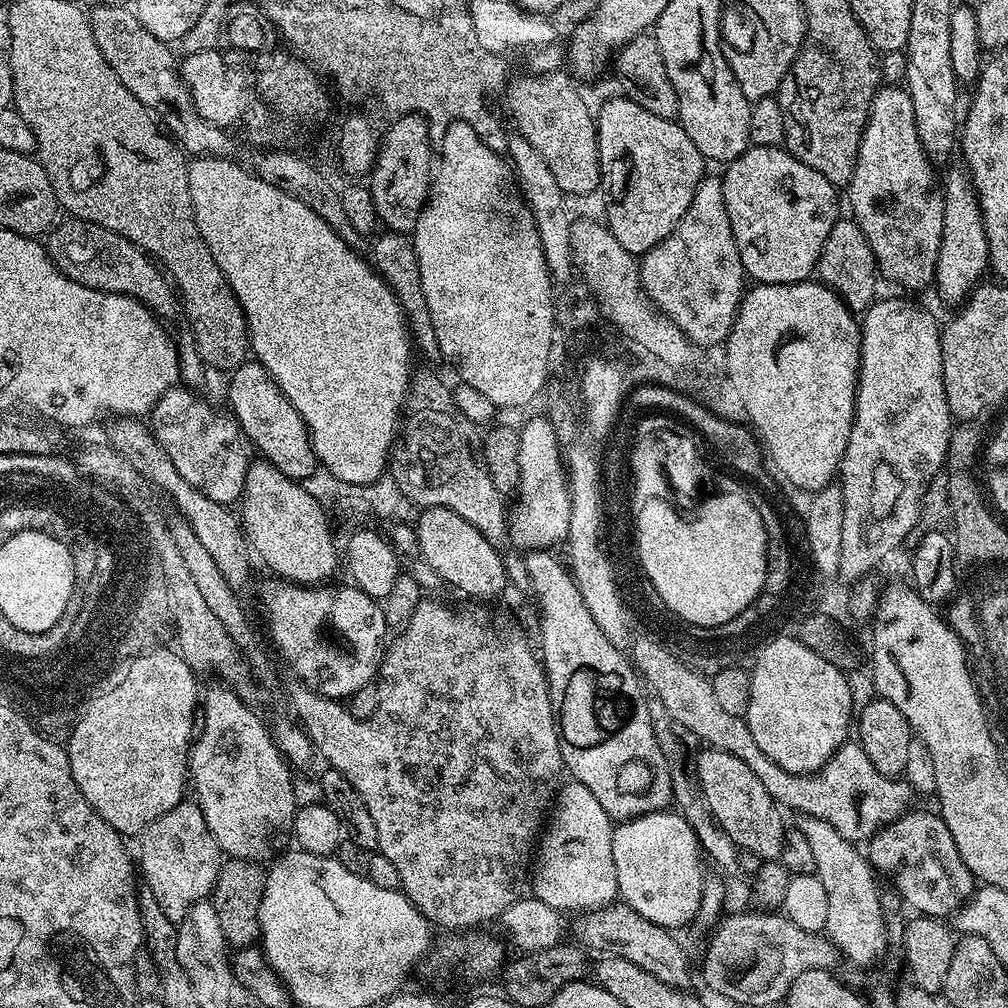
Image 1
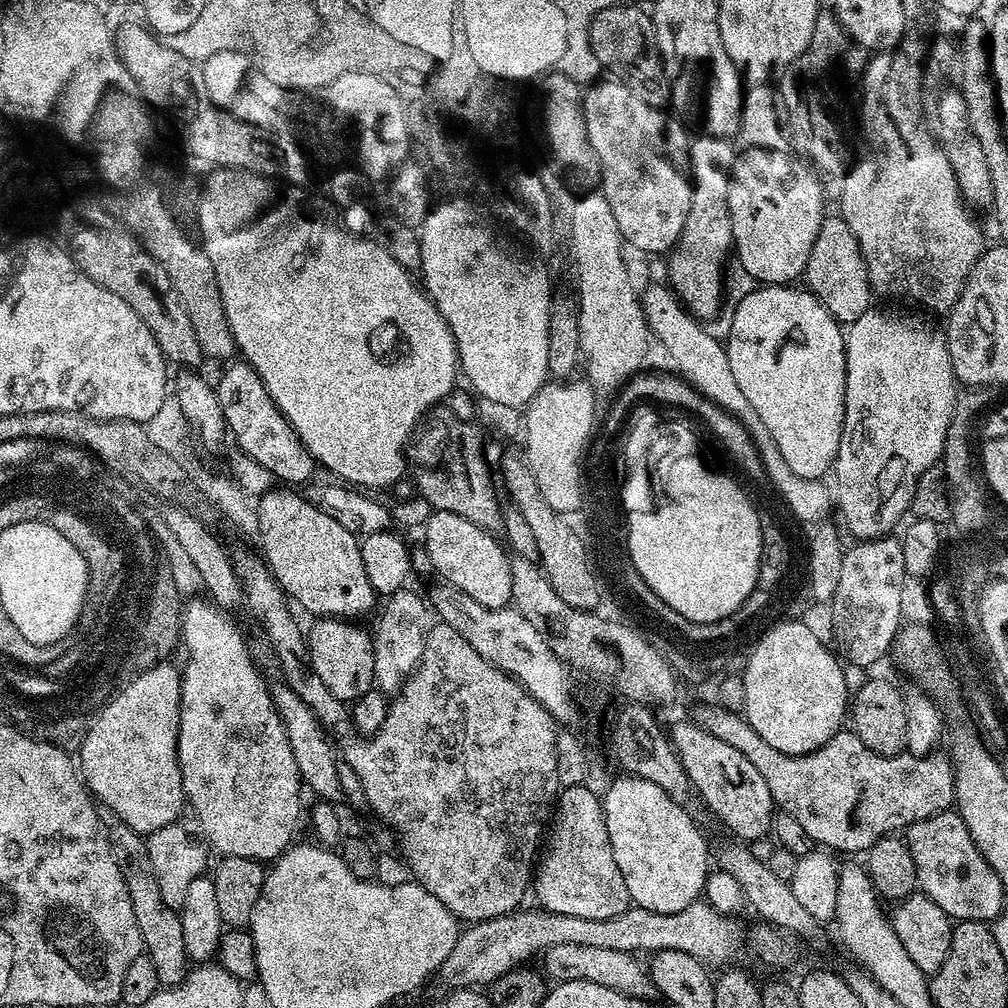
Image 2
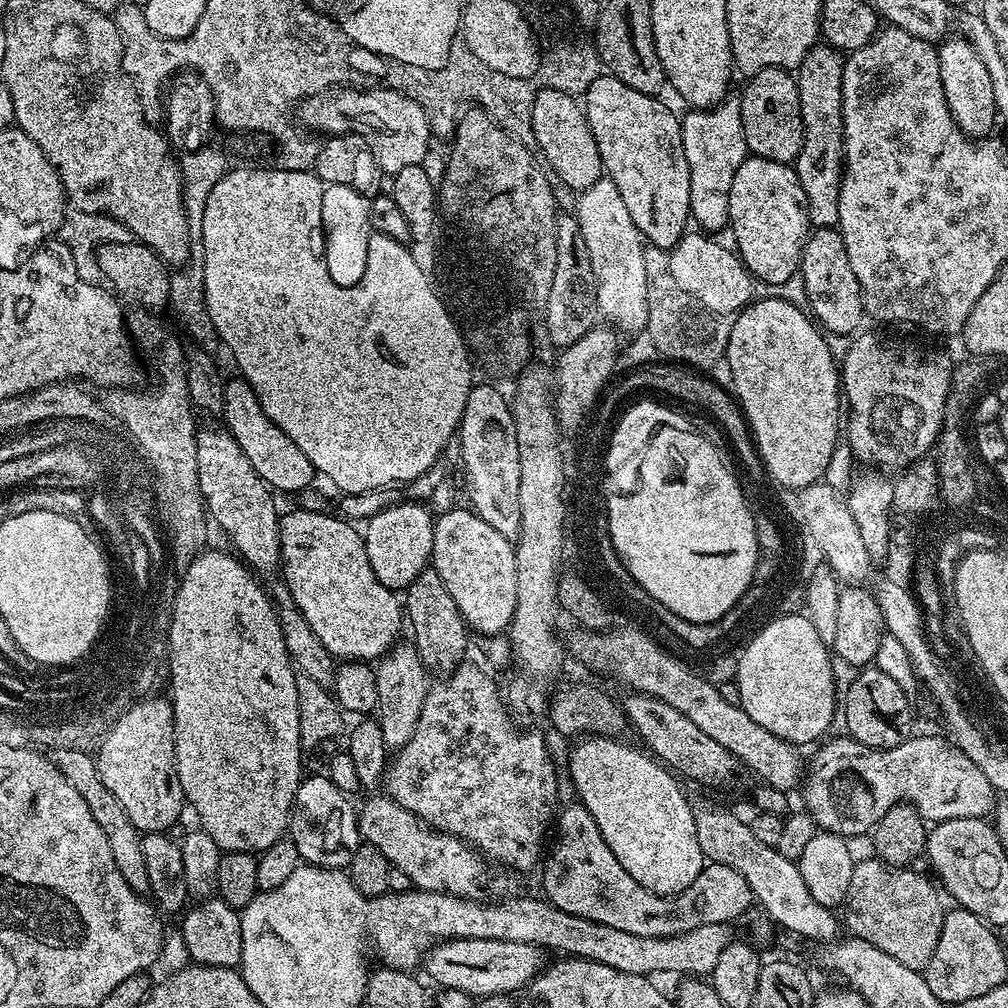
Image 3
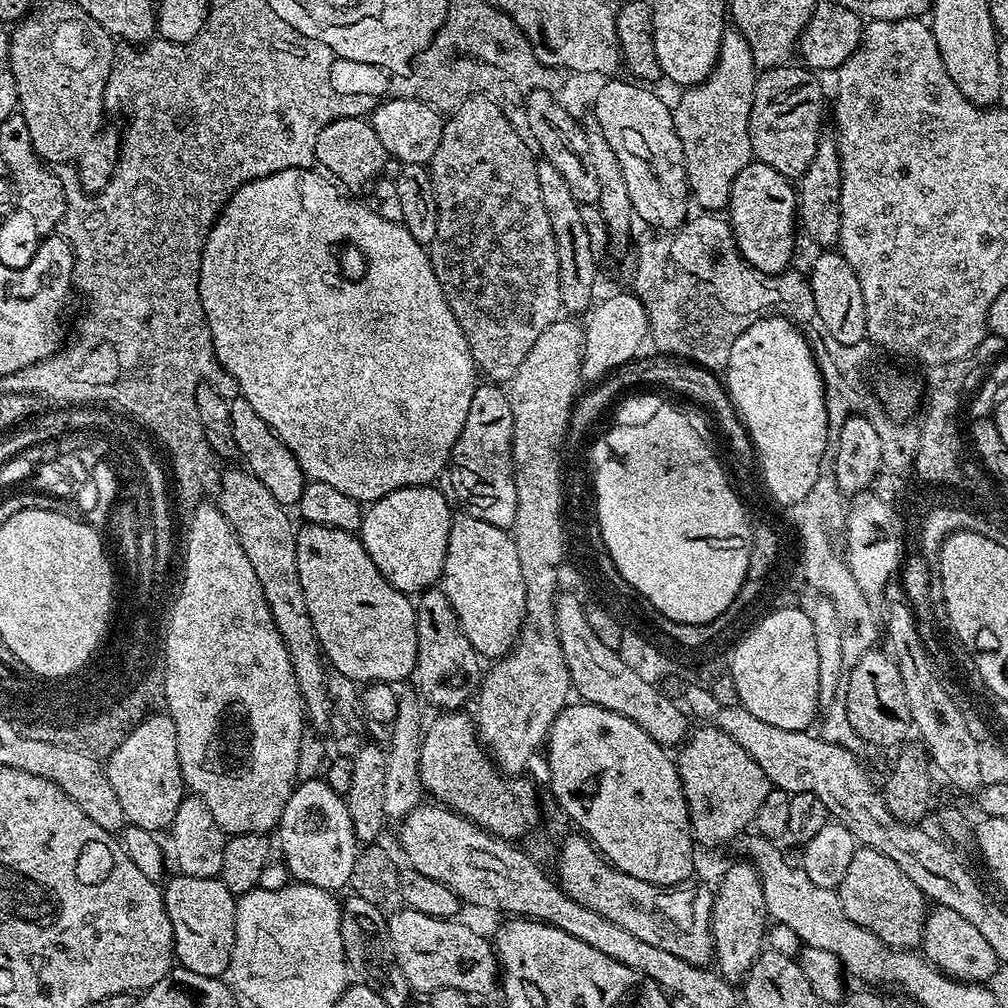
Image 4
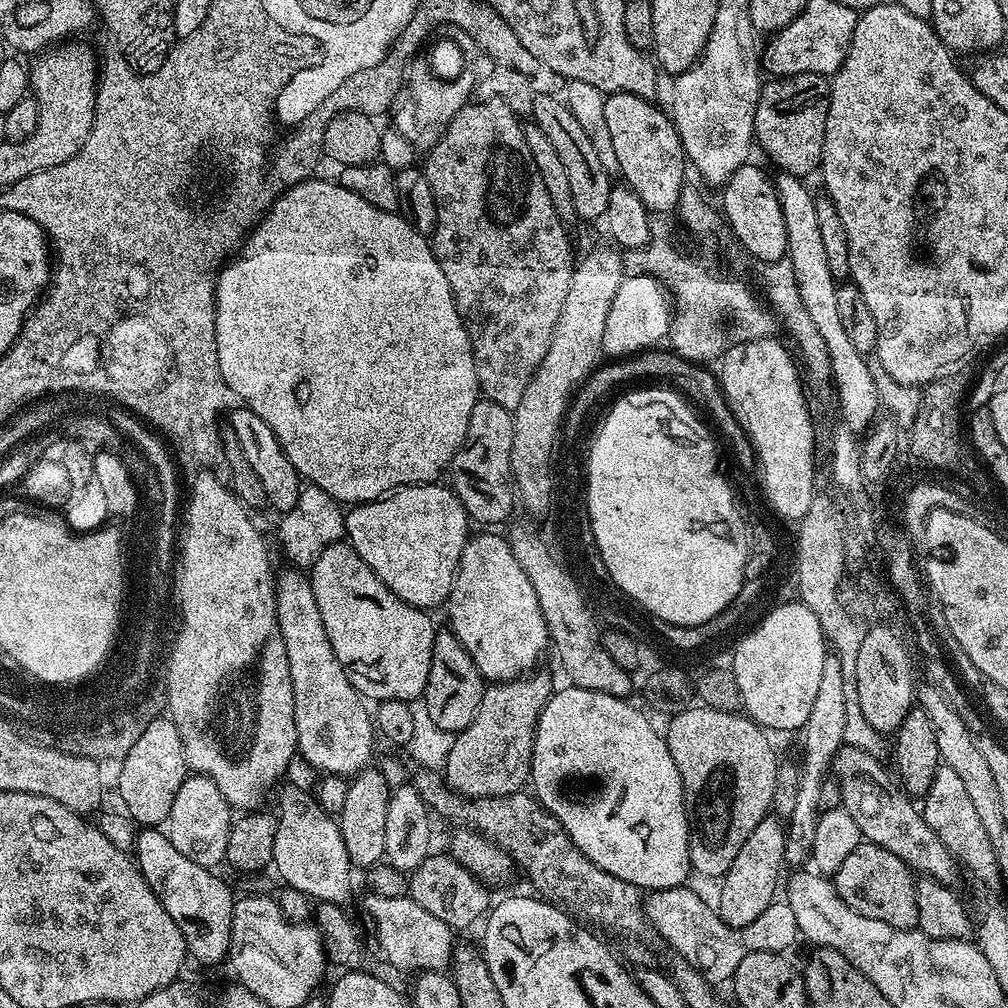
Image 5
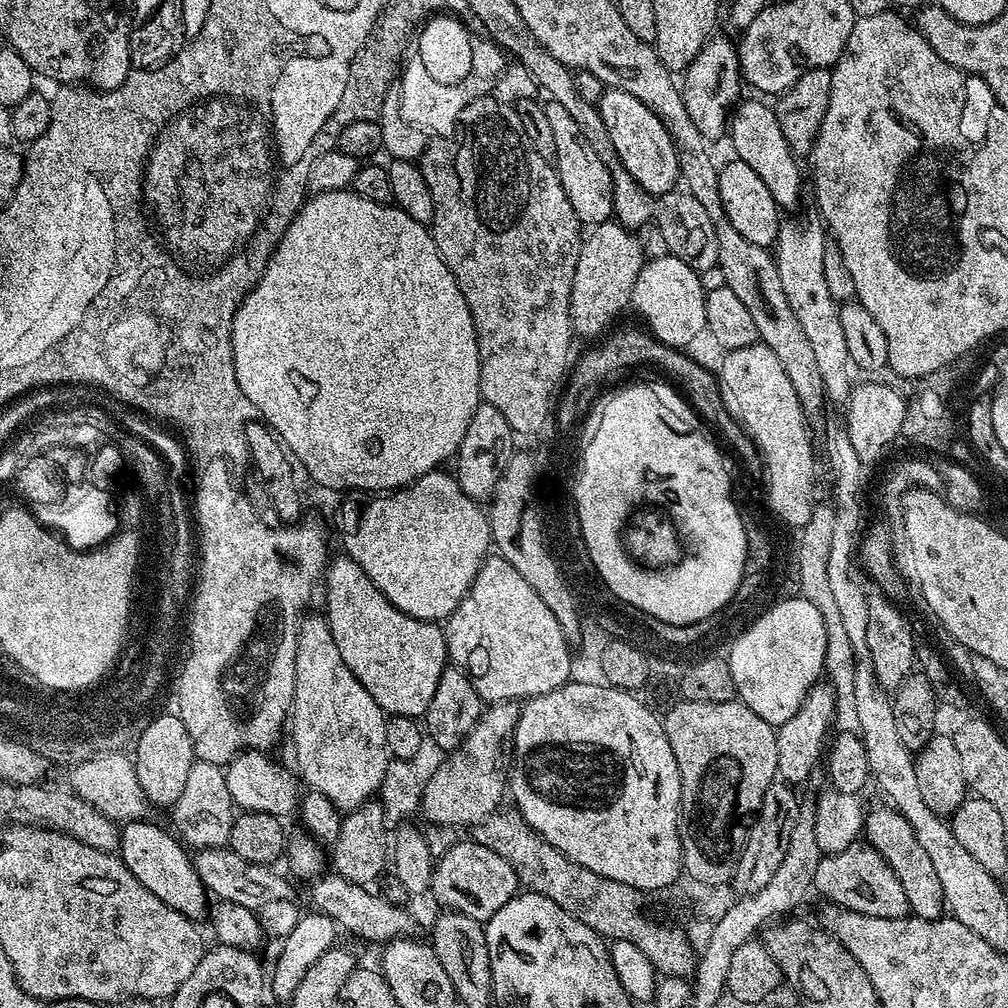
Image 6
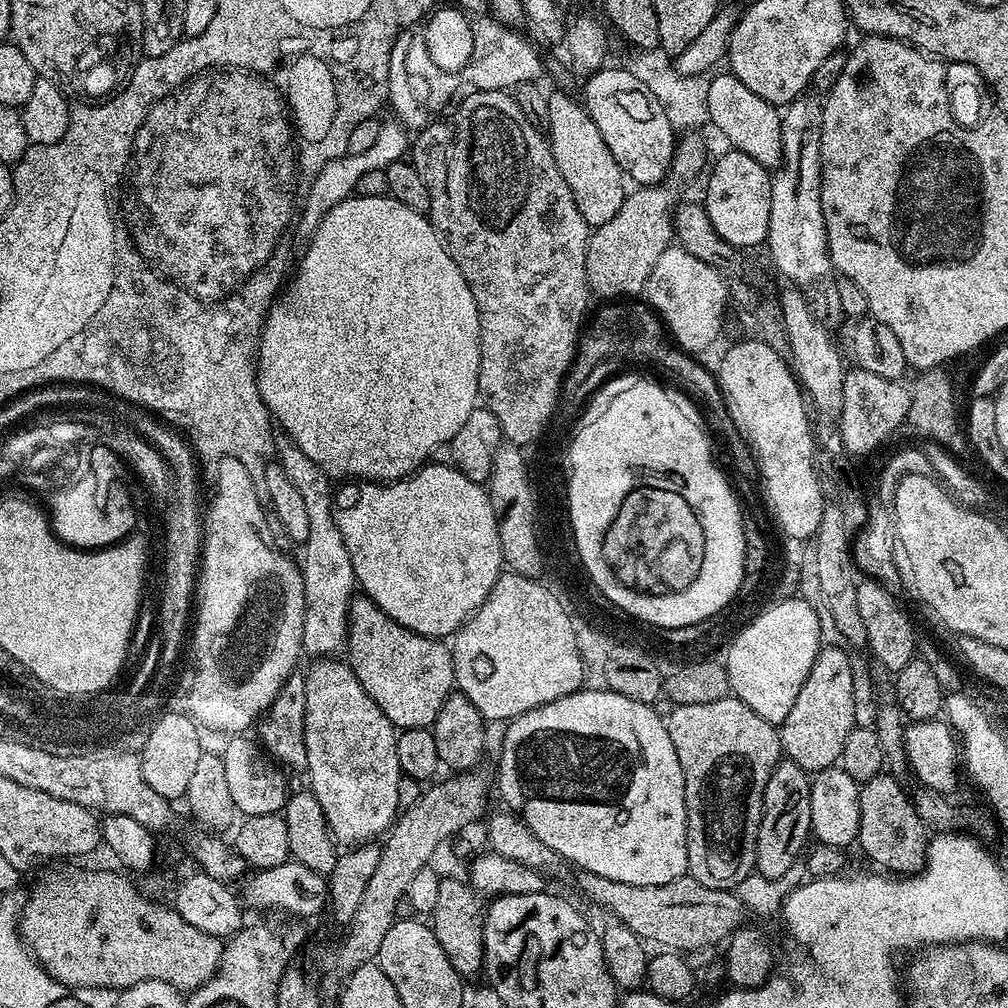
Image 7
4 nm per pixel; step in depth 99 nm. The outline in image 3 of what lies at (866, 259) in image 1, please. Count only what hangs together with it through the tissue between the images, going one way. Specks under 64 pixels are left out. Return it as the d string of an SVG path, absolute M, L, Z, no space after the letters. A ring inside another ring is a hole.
M839 227L816 228L809 235L798 270L806 284L807 311L817 325L833 337L848 338L859 333L860 323L866 320L864 299L858 278L854 278L854 269L850 267L850 258L846 258L846 242L842 242Z

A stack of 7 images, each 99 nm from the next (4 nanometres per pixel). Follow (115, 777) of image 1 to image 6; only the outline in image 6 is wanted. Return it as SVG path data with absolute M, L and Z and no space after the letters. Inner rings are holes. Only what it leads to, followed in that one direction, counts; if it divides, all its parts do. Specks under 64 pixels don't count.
M163 714L149 722L143 731L141 740L134 749L138 786L146 794L149 805L168 804L174 806L186 786L186 777L190 775L190 766L196 759L196 751L190 742L190 734L186 734L186 726L179 715Z

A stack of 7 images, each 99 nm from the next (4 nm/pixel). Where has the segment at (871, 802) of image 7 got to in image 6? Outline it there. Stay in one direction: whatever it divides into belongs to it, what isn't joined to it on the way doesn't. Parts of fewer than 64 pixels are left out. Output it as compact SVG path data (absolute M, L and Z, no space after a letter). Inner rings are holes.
M883 807L867 809L863 839L871 848L878 850L878 854L886 858L890 870L898 874L898 882L902 882L902 890L906 890L909 913L921 916L924 920L941 919L945 915L946 905L942 894L942 881L934 871L934 862L930 862L922 842L918 842L918 834L914 834L914 826L910 826L910 822L906 822L906 818L902 818L902 814L896 808Z

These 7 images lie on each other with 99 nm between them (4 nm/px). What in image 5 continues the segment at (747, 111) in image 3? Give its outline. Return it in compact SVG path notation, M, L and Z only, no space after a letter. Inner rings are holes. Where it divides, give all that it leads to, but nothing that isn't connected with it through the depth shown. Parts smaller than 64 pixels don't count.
M803 72L797 76L772 78L761 87L754 114L755 143L780 167L781 173L808 178L820 166L826 138L830 84L818 74Z

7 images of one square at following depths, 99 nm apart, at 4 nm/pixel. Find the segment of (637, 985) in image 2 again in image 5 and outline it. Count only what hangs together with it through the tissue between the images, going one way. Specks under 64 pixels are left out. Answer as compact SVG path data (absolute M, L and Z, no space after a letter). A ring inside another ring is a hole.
M365 895L364 912L376 927L376 940L384 951L383 959L393 964L400 972L439 972L452 963L454 929L446 922L418 906L409 895L386 898Z

